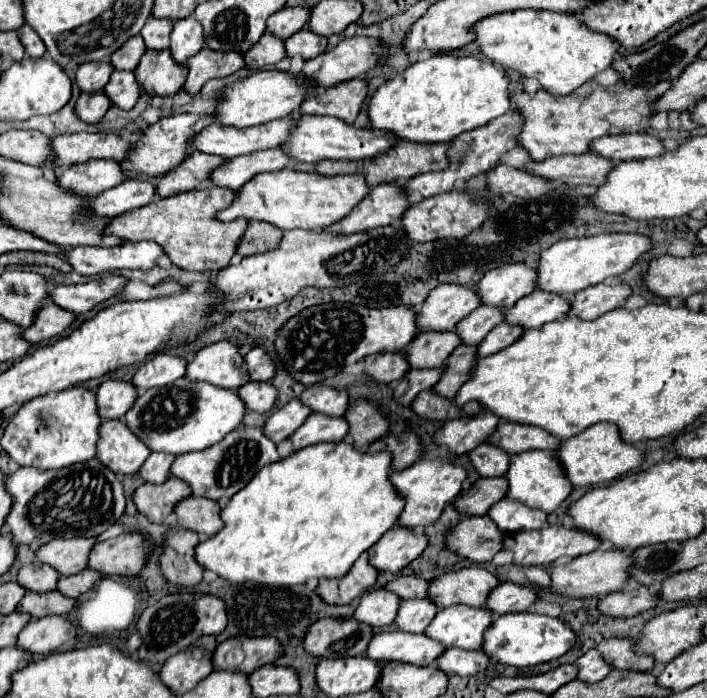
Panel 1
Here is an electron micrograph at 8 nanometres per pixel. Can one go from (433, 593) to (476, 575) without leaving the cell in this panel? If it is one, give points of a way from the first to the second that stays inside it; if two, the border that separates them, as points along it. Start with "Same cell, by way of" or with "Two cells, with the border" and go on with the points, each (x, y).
Same cell, by way of (457, 585)

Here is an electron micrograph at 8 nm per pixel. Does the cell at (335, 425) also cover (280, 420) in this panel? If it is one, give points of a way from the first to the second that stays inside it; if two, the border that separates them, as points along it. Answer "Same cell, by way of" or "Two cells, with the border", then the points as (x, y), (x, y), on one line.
Two cells, with the border (289, 439), (298, 428), (301, 428), (301, 425), (308, 419), (308, 416), (311, 416), (313, 413)

